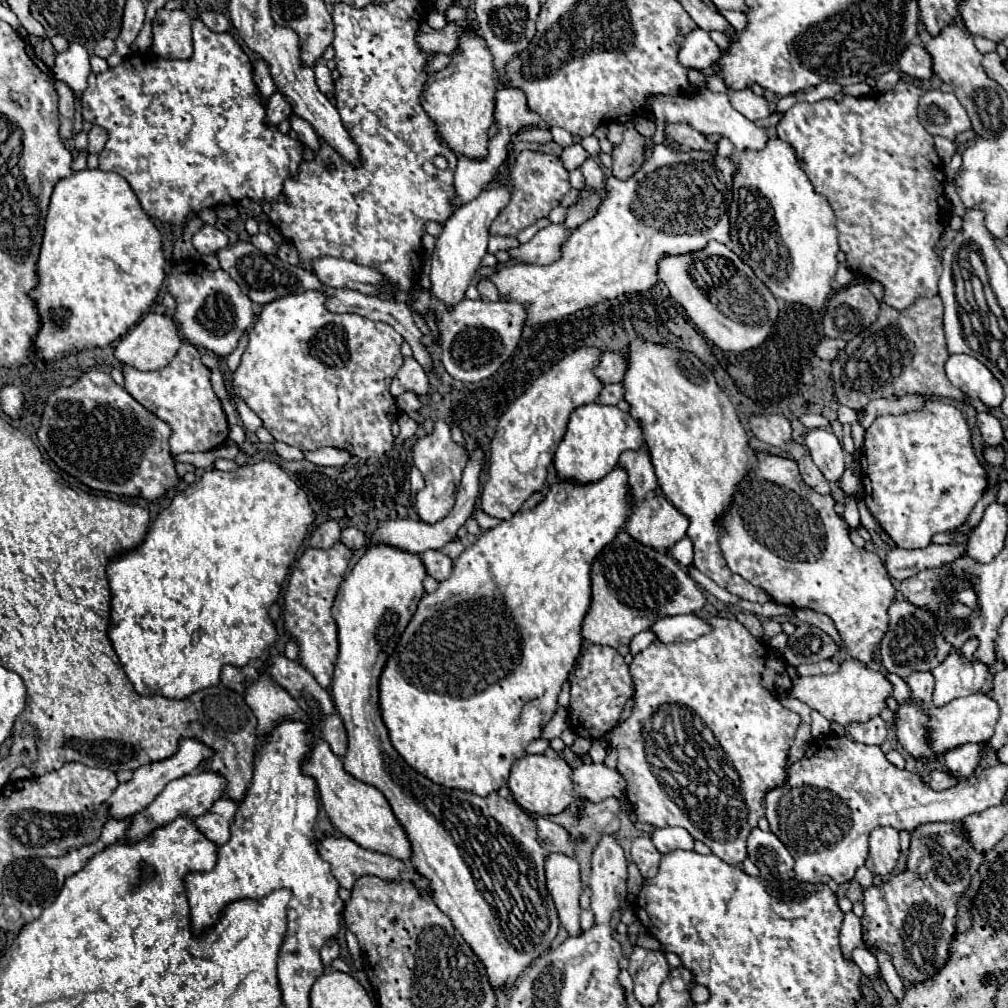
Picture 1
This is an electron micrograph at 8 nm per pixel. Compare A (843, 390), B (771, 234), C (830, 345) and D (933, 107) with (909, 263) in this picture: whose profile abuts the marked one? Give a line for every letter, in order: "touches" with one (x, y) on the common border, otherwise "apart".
A: touches (910, 305)
B: touches (813, 186)
C: apart
D: touches (918, 117)

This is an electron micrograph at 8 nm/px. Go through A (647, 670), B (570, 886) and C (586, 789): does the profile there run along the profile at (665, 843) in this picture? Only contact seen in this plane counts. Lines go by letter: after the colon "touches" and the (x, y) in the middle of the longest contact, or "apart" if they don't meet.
A: touches (678, 826)
B: apart
C: apart

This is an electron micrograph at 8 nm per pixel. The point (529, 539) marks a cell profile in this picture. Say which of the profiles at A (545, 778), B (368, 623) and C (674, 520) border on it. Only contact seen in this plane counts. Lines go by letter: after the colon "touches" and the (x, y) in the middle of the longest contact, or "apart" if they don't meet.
A: touches (511, 766)
B: touches (388, 731)
C: touches (628, 515)

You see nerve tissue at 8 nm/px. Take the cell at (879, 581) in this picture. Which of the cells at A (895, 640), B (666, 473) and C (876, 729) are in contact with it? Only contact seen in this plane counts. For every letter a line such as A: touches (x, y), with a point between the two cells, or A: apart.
A: touches (887, 624)
B: touches (719, 544)
C: apart

